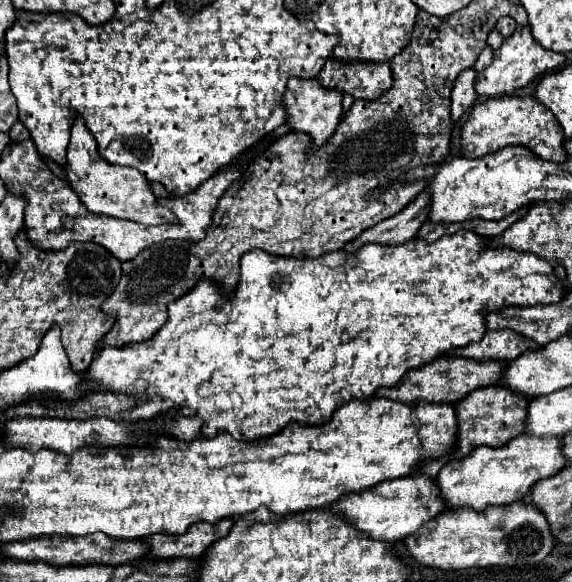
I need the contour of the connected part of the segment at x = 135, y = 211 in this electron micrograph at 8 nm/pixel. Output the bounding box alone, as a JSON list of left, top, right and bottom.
[64,116,178,224]

